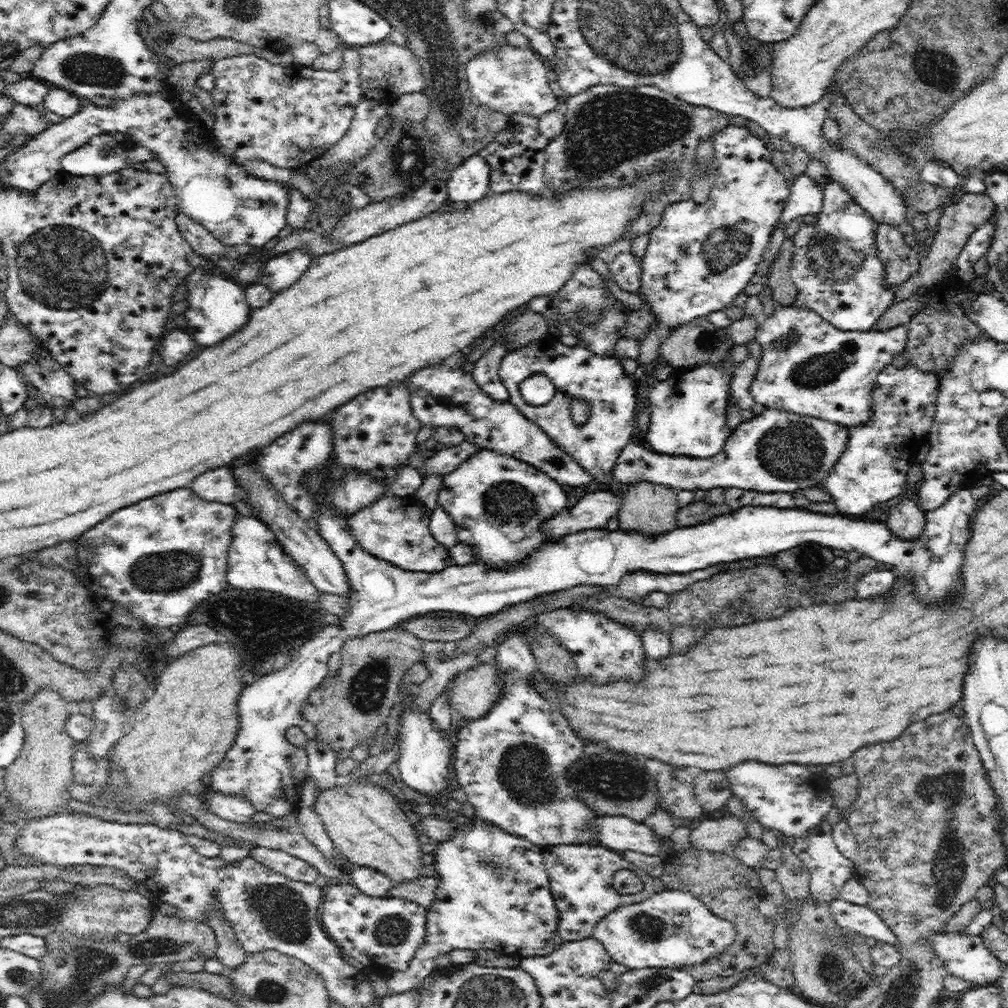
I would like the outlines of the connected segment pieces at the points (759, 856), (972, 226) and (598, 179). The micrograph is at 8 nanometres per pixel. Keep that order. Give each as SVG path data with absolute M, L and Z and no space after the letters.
M745 837L734 848L734 854L746 866L775 871L782 862L782 849L769 849L762 841Z
M985 192L982 194L965 193L956 203L948 202L943 205L943 213L938 221L938 230L933 238L930 251L921 256L919 259L919 270L913 274L904 284L896 287L893 291L893 302L898 304L912 294L917 292L921 287L932 287L940 285L948 276L948 272L953 262L958 258L964 244L968 242L971 234L986 223L993 215L995 206L993 200Z
M596 84L576 96L568 96L562 109L564 130L545 148L543 176L556 196L572 188L616 188L620 184L632 184L650 174L646 170L660 170L662 166L678 170L676 182L643 204L639 217L628 225L625 235L615 243L597 248L598 256L606 262L617 285L632 294L638 293L642 257L632 252L632 240L652 232L669 203L691 199L696 146L702 140L712 139L728 125L730 116L707 106L688 104L654 85L628 88Z

